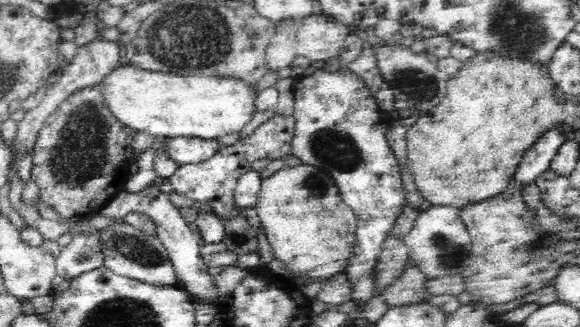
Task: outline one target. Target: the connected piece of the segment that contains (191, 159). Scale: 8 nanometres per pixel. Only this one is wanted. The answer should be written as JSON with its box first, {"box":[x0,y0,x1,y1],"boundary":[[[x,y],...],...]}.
{"box":[161,137,219,166],"boundary":[[[178,137],[164,141],[161,145],[165,157],[179,166],[208,161],[219,150],[217,141],[206,141],[200,138]]]}

